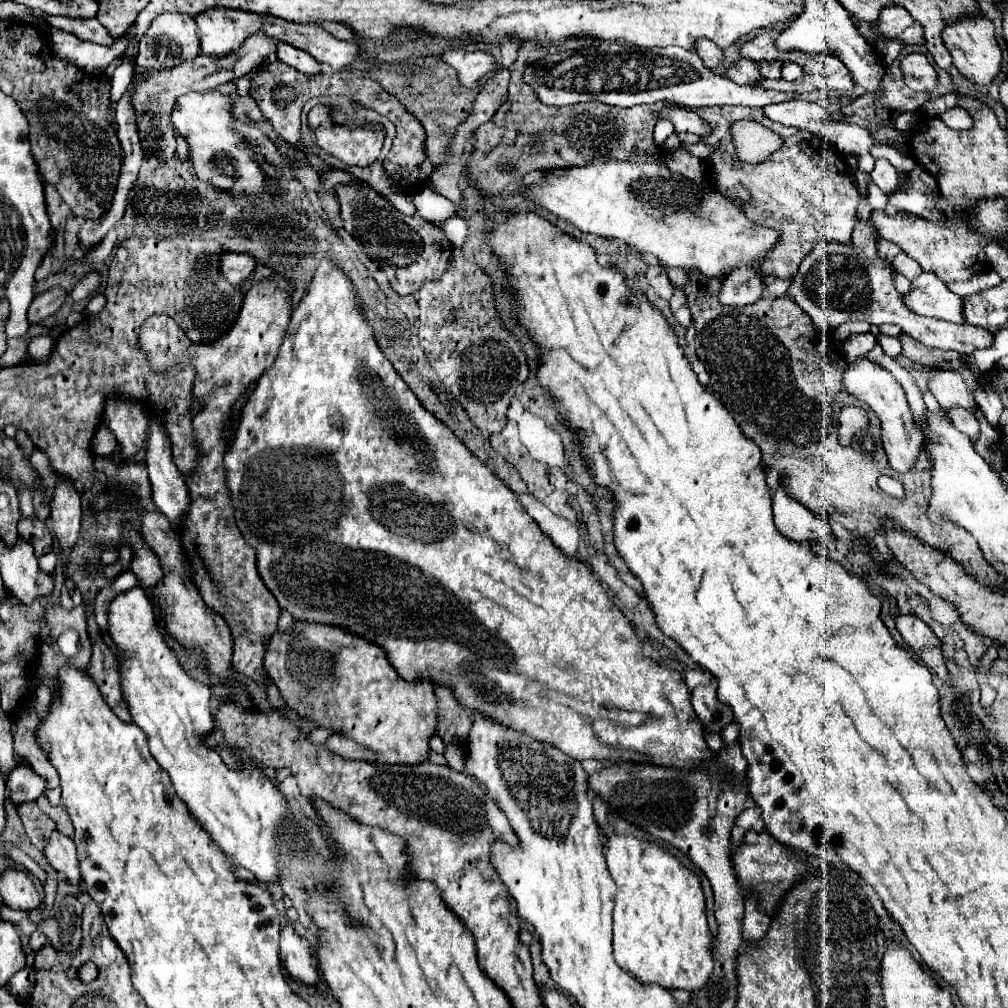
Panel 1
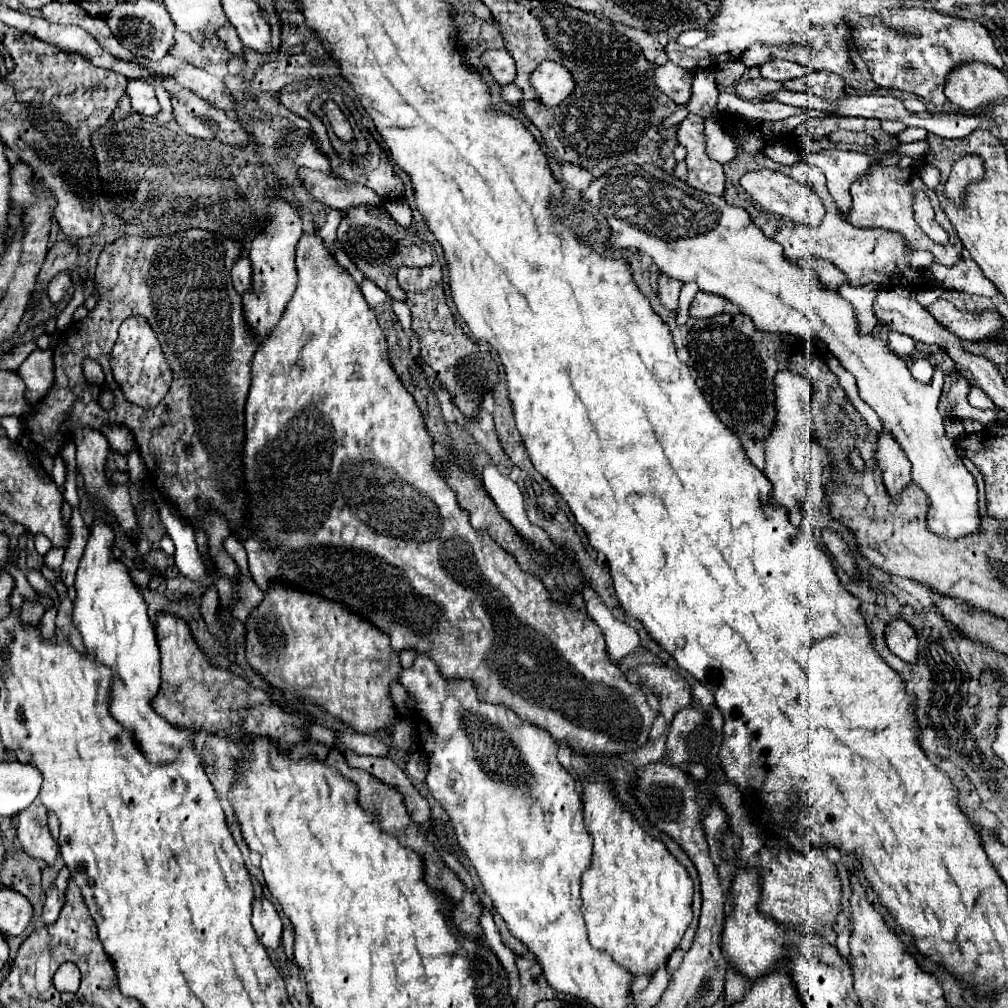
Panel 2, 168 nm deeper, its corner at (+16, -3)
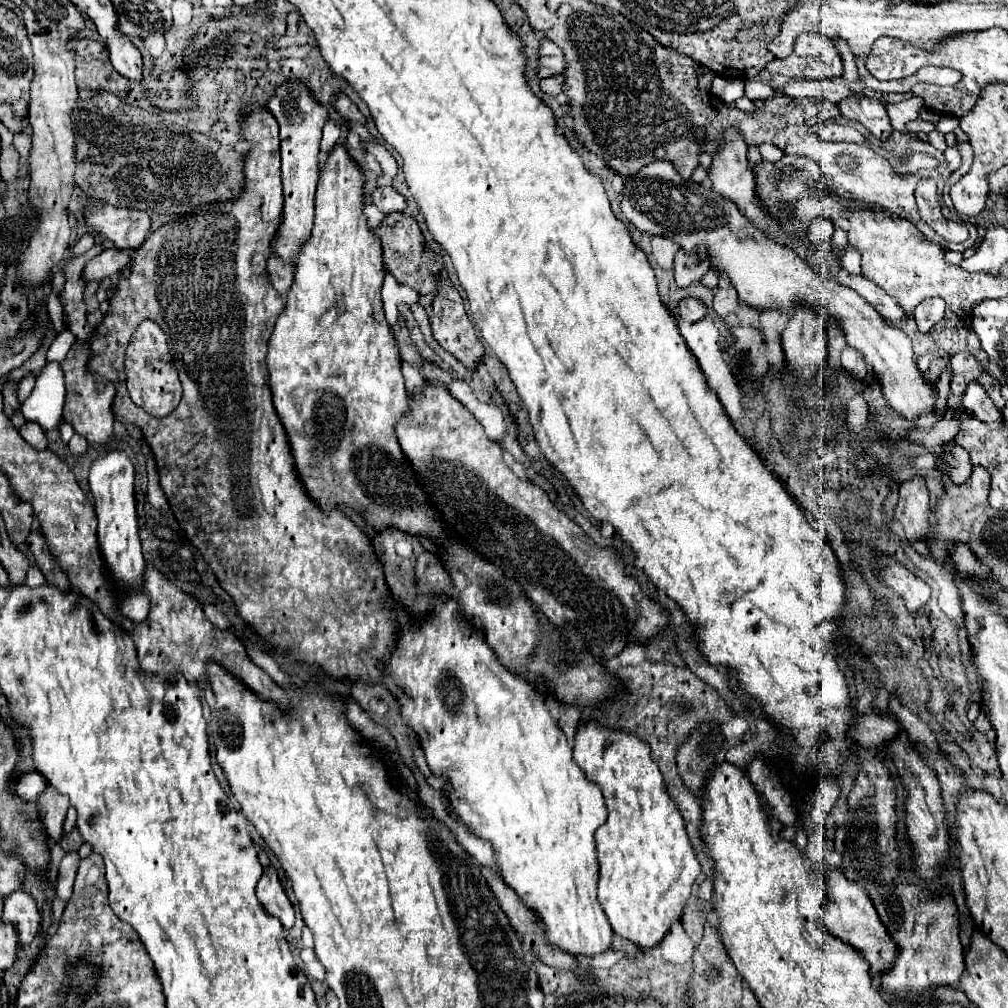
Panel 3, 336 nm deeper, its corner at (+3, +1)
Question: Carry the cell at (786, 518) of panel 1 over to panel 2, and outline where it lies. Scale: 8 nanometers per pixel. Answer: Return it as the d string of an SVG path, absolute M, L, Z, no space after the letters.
M780 370L774 376L774 396L776 396L776 422L768 438L764 440L766 448L766 470L764 474L772 482L772 502L790 508L802 508L806 496L808 496L808 472L804 466L804 456L810 448L810 432L808 432L808 420L810 420L810 400L812 400L812 384L800 374Z

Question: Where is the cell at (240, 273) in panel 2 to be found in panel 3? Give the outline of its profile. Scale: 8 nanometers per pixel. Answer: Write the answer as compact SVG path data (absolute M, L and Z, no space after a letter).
M271 256L267 260L267 276L269 276L269 282L273 284L273 288L281 296L285 296L287 290L291 288L291 284L293 284L293 266L285 264L277 256Z

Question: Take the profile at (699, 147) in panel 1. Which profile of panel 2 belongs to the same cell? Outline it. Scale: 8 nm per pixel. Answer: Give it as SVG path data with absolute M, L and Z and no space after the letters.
M710 114L704 120L704 126L706 126L706 152L708 152L708 156L720 164L734 160L738 156L736 144L728 134L722 132L720 114Z

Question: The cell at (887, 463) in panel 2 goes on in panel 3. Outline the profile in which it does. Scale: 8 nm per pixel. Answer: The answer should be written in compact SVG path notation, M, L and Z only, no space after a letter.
M915 476L899 486L895 518L903 524L909 544L929 538L929 492L921 476Z

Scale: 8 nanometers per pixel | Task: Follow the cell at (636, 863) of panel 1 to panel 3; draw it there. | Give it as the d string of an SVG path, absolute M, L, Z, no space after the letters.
M585 724L577 730L573 758L585 772L589 782L599 784L607 802L607 822L595 832L597 862L599 862L599 904L609 918L615 934L633 942L637 948L653 948L663 942L675 922L683 920L687 900L693 892L693 884L701 874L701 864L695 856L693 844L687 836L685 822L675 808L675 802L665 792L663 776L657 764L651 760L651 748L647 742L633 734L603 730L595 724Z

